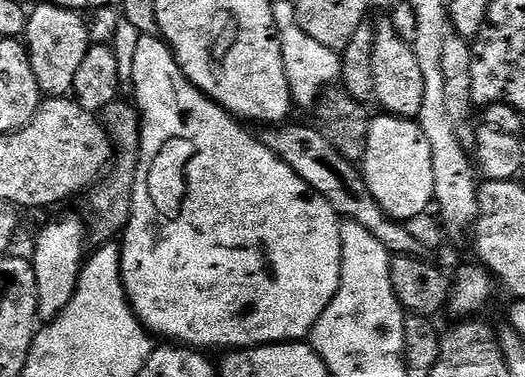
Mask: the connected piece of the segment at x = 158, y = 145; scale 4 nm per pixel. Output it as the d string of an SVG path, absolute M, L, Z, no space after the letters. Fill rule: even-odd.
M158 35L139 36L136 43L136 55L132 59L132 71L129 84L134 85L133 104L142 118L140 135L140 159L136 171L136 183L132 195L132 211L124 232L120 237L122 251L122 285L130 298L130 307L138 316L138 322L146 332L158 339L169 339L171 342L188 345L199 351L222 349L237 351L252 349L255 345L280 345L298 343L309 338L314 331L315 323L324 315L328 303L340 287L342 274L342 221L338 212L324 199L288 163L281 161L266 144L257 136L254 137L231 114L222 109L216 102L204 96L199 89L182 73L174 52L165 40Z

